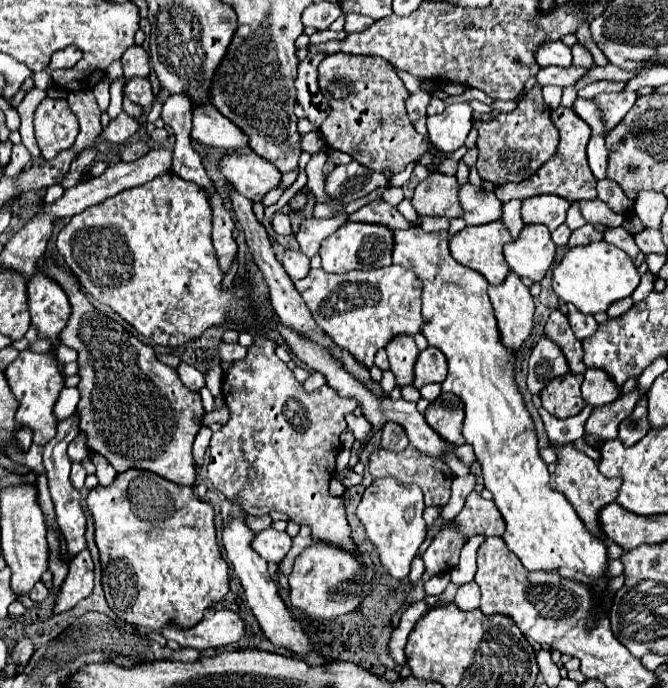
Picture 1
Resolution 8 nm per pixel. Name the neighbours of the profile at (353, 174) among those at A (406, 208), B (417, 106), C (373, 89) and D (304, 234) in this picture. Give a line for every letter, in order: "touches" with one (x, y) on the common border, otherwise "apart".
A: apart
B: apart
C: touches (367, 166)
D: touches (324, 219)

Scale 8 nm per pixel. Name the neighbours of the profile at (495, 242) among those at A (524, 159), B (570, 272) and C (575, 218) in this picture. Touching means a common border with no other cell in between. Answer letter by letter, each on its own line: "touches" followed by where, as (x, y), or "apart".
A: apart
B: apart
C: apart

